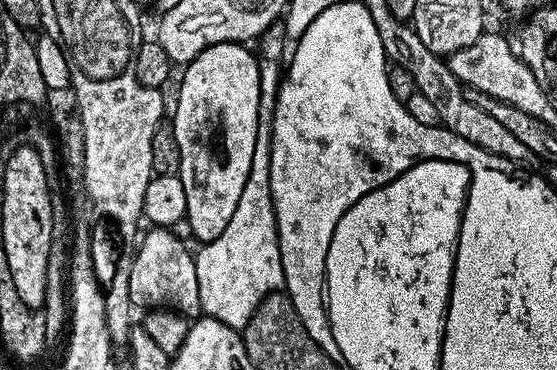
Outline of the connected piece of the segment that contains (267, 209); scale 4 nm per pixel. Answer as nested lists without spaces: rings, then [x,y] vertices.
[[[280,23],[272,24],[259,38],[261,44],[259,70],[259,122],[255,134],[255,158],[251,158],[251,174],[239,197],[239,206],[231,214],[231,222],[223,229],[219,238],[202,243],[196,249],[195,274],[199,278],[199,302],[202,313],[208,319],[218,320],[232,328],[243,330],[253,316],[253,311],[272,292],[285,287],[283,262],[279,254],[277,223],[271,194],[271,138],[273,137],[273,115],[277,101],[277,89],[283,79],[283,64],[277,59],[286,55],[285,30]]]

